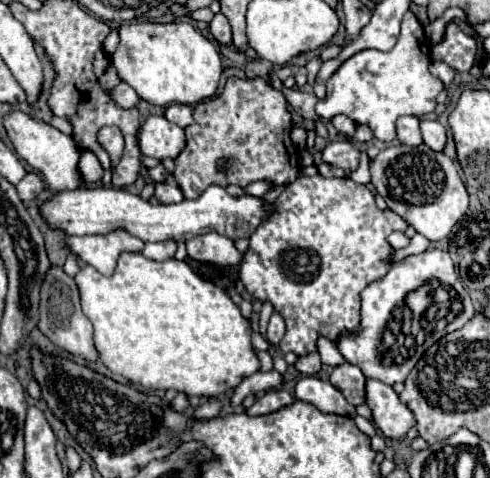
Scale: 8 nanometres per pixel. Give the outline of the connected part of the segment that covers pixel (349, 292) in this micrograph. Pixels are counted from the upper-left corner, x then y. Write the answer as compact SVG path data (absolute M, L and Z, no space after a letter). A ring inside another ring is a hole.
M302 176L302 178L296 178L292 184L286 186L286 190L278 196L278 200L274 202L274 206L278 206L278 212L272 214L266 222L262 222L262 226L258 226L258 230L250 236L250 248L244 252L244 258L242 258L242 264L240 264L240 280L244 282L246 290L252 294L252 296L264 296L264 300L268 298L274 306L276 312L280 312L286 320L286 336L282 338L282 342L278 344L280 352L294 352L296 356L306 356L310 352L316 352L316 340L320 336L336 342L338 338L342 338L344 334L356 330L360 326L360 292L376 282L376 280L382 280L388 270L394 266L394 260L392 260L392 254L394 254L394 248L388 244L388 236L394 232L394 230L400 230L404 232L408 228L408 222L398 216L394 210L386 208L386 210L380 210L374 202L374 196L372 192L362 186L362 184L356 184L352 182L350 178L324 178L324 176Z

